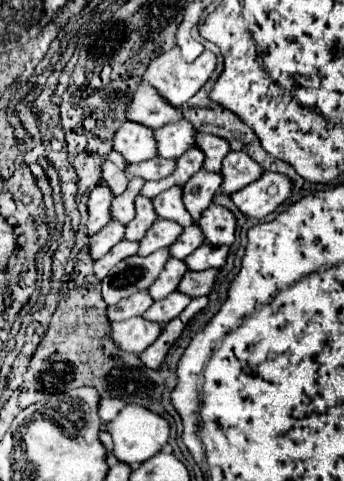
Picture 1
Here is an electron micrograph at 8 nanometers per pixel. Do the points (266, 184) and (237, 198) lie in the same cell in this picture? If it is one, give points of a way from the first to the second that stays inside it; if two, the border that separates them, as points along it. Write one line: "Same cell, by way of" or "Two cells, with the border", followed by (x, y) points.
Same cell, by way of (251, 190)

